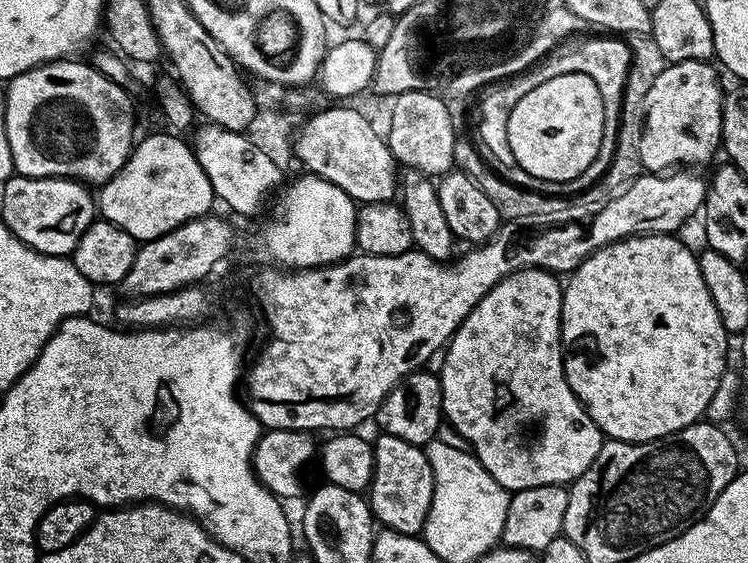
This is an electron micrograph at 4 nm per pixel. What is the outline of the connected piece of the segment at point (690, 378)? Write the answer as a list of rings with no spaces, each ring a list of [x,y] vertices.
[[[654,232],[643,236],[627,236],[625,240],[616,240],[605,248],[591,252],[567,277],[563,285],[564,301],[560,307],[560,338],[564,351],[564,373],[568,385],[580,399],[592,421],[599,426],[605,437],[625,440],[631,444],[641,444],[647,440],[660,440],[663,436],[674,434],[686,426],[697,423],[705,415],[710,400],[718,389],[719,379],[726,375],[724,359],[728,356],[730,333],[722,326],[722,318],[702,282],[702,270],[697,253],[691,252],[676,234]]]

